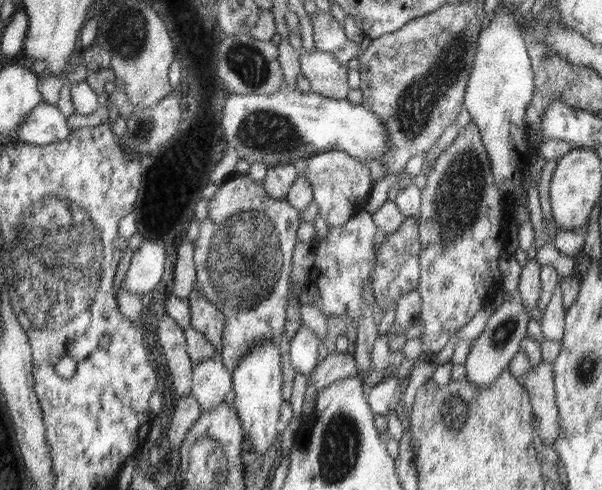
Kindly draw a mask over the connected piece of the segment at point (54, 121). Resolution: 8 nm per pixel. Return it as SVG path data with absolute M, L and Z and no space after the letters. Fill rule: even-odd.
M43 103L20 125L18 138L29 144L46 145L64 141L70 131L67 117L58 107Z

